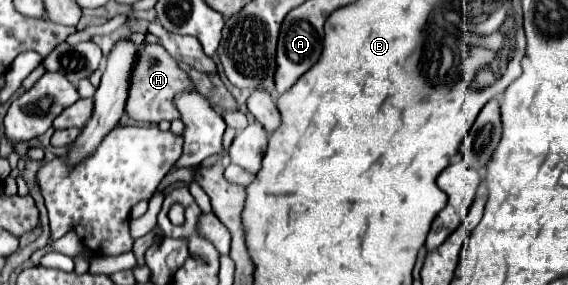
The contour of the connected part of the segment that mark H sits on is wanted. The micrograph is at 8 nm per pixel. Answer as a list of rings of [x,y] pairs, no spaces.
[[[143,44],[139,48],[135,68],[131,72],[125,112],[137,122],[149,122],[149,124],[159,124],[161,120],[173,122],[179,118],[179,110],[173,106],[173,98],[179,92],[191,92],[191,90],[195,90],[193,80],[185,70],[179,68],[177,60],[171,54],[167,54],[167,50],[161,44]]]

